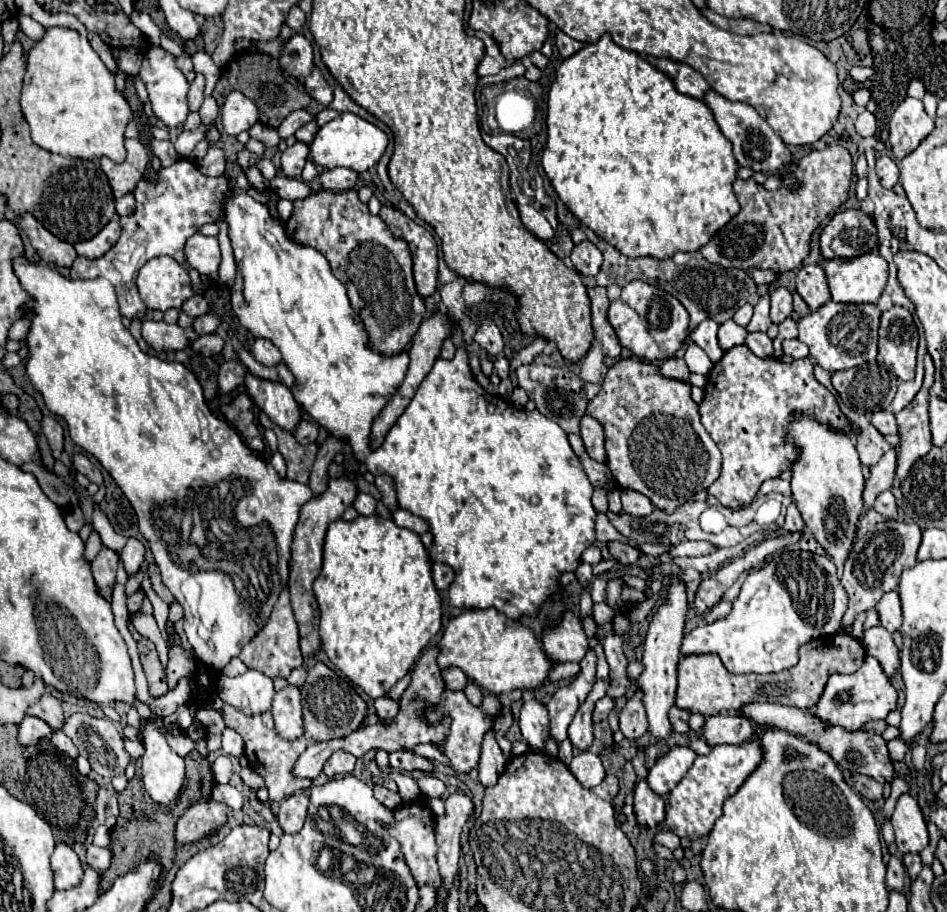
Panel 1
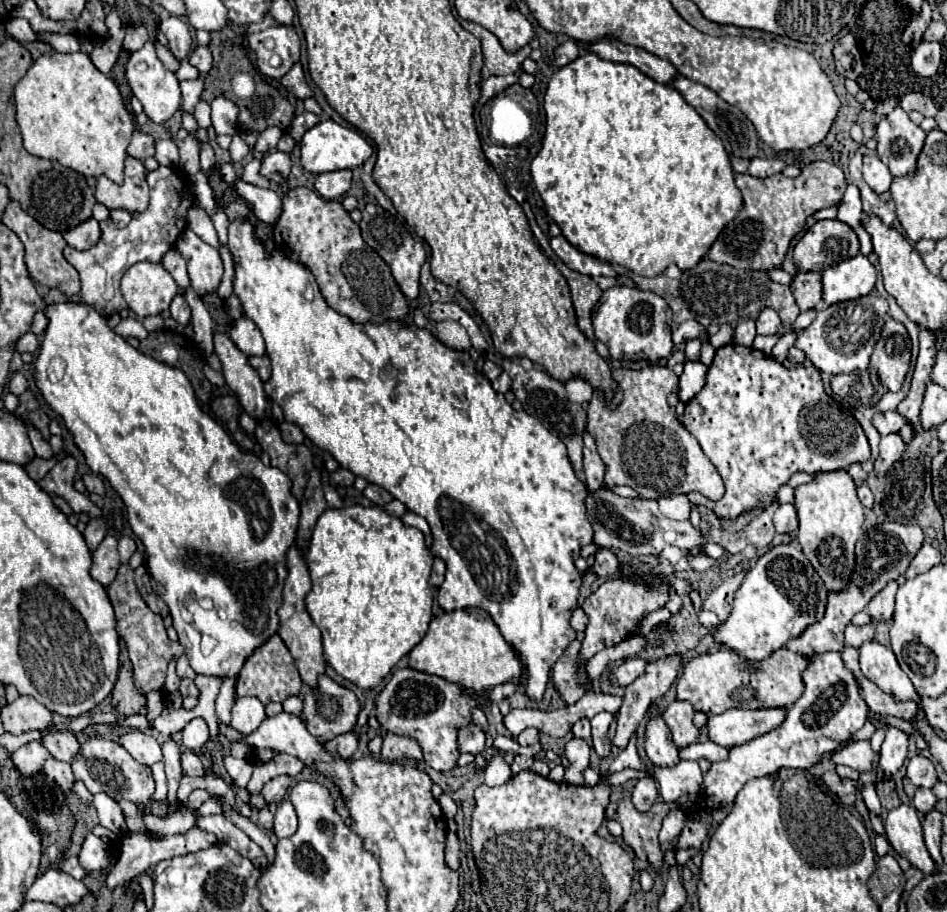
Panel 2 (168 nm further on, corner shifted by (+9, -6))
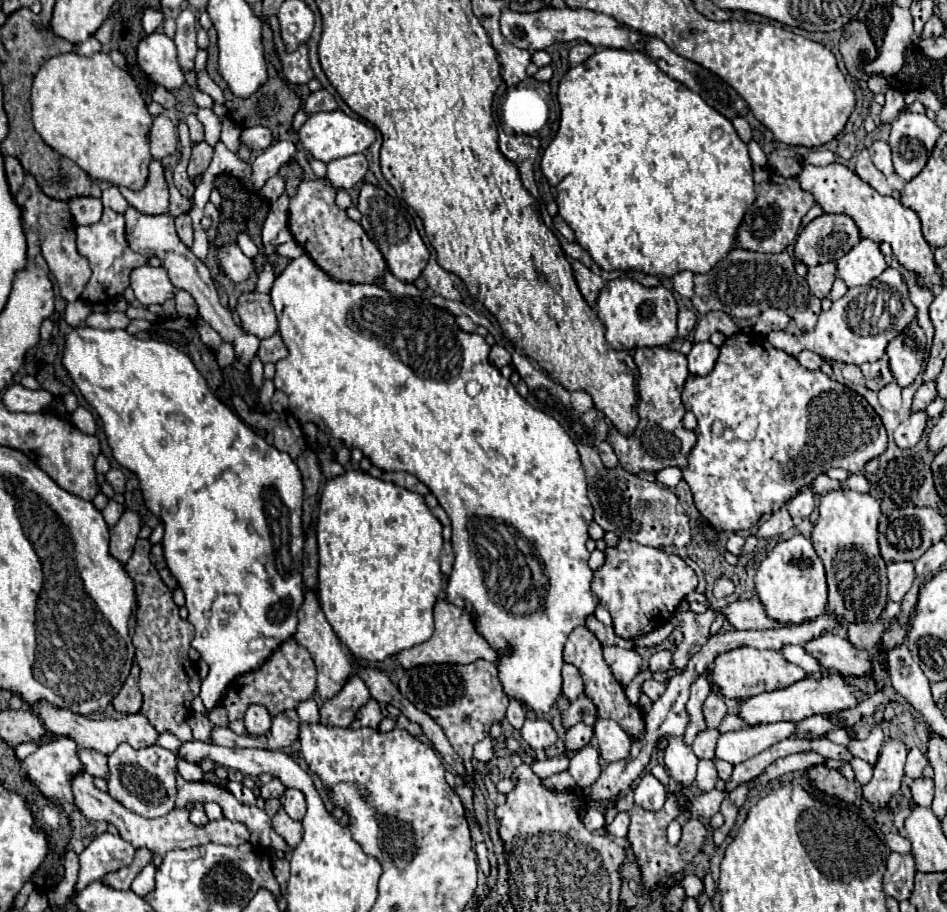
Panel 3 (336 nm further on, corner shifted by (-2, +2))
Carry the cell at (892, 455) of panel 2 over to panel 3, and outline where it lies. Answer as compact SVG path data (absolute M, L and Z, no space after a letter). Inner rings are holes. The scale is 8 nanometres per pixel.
M916 411L908 419L904 419L898 425L898 429L894 431L894 439L896 439L898 447L902 447L902 449L914 447L920 441L920 437L922 437L922 431L926 427L926 421L928 421L926 411Z

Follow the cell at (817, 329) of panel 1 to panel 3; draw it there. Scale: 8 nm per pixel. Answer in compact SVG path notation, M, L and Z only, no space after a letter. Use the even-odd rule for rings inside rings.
M888 267L878 279L874 279L870 285L860 285L848 289L844 297L832 303L828 311L824 311L818 319L818 325L814 331L798 337L792 333L772 331L768 335L768 341L776 347L786 351L788 355L798 355L802 349L816 351L818 355L826 359L836 359L844 363L872 363L884 357L886 345L900 333L908 323L916 319L918 309L910 303L908 287L900 275L898 269Z

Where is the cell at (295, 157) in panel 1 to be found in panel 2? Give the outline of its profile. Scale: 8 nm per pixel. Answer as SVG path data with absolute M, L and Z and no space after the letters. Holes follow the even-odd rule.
M273 151L273 153L267 153L263 157L261 175L265 175L267 179L283 183L289 173L291 173L291 157L289 157L289 153Z

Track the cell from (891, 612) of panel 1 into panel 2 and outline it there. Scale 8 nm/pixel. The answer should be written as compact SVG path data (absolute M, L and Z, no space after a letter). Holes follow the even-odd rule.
M891 581L883 591L879 591L867 605L867 613L871 615L873 623L883 623L883 621L891 621L893 617L893 607L895 607L895 591L897 591L897 583Z

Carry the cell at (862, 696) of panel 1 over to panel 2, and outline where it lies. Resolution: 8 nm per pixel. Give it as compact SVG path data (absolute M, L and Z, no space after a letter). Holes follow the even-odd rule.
M823 653L809 657L809 667L803 673L805 693L803 697L789 709L781 727L759 735L739 747L729 749L729 757L717 763L711 763L711 769L703 775L703 791L699 793L697 801L689 809L671 809L669 815L663 819L663 827L659 833L659 841L673 841L681 835L689 815L693 811L703 809L721 809L733 803L735 795L741 787L763 775L771 775L781 767L787 769L811 769L823 759L823 753L835 751L843 745L855 731L863 727L867 721L869 707L861 697L861 689L857 687L857 677L845 667L839 653Z

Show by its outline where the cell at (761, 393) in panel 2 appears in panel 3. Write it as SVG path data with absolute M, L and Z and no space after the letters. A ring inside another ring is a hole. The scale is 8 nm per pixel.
M734 333L734 335L730 335L730 337L724 341L724 345L720 347L720 357L716 359L714 369L712 369L708 375L704 375L704 377L690 375L690 377L686 379L686 383L684 383L684 391L682 391L682 403L684 403L684 407L686 407L688 411L692 411L692 413L696 415L696 419L698 419L698 429L696 429L696 447L692 447L692 451L688 453L688 467L684 467L684 481L690 485L690 491L692 491L692 497L694 497L694 503L696 503L698 511L708 519L708 523L710 523L712 527L722 529L722 531L742 531L742 529L750 529L754 523L758 523L758 519L760 519L764 513L776 513L776 511L778 511L782 505L786 505L786 503L788 503L788 501L790 501L790 499L792 499L792 497L794 497L802 487L810 487L810 485L812 485L812 481L814 481L814 477L818 477L820 473L826 473L826 471L828 471L828 469L832 469L832 467L840 467L840 469L846 469L846 471L850 471L850 473L860 473L860 471L864 469L866 461L870 461L870 459L874 459L874 457L880 457L880 455L886 451L886 447L888 447L888 437L886 437L886 431L884 431L884 449L882 449L882 421L880 421L878 413L872 409L872 405L870 405L862 395L858 395L854 389L850 389L850 387L846 387L846 385L842 385L842 383L834 381L832 377L824 375L822 371L808 371L808 369L800 367L800 363L796 361L796 357L792 357L792 355L788 355L788 353L784 353L784 351L780 351L780 349L772 347L764 335L756 335L756 333ZM716 419L720 419L720 421L726 425L726 429L724 429L724 433L722 433L720 437L714 437L714 435L712 435L712 431L710 431L710 427L712 427L712 423L714 423ZM810 427L820 427L820 443L816 443L816 437L812 437L812 433L810 433L812 429L810 429ZM806 447L814 447L814 451L812 451L810 455L800 455Z

